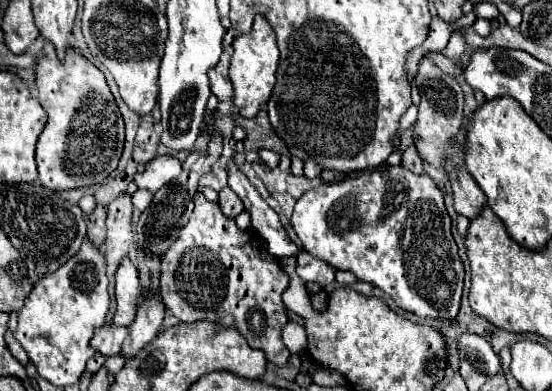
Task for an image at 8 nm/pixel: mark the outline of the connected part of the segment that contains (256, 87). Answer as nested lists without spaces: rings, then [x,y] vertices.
[[[264,16],[254,18],[250,34],[240,34],[234,38],[234,54],[230,64],[230,80],[234,84],[234,106],[244,118],[254,118],[258,110],[268,102],[270,92],[276,84],[276,68],[280,60],[280,50],[276,46],[276,34]]]

